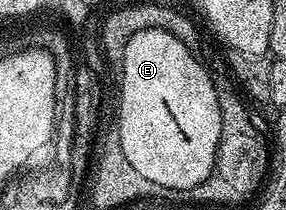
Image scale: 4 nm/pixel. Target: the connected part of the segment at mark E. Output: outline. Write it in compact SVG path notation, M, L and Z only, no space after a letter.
M144 29L140 33L136 33L128 41L128 45L124 49L124 57L120 64L120 94L118 99L118 147L121 158L128 161L128 165L133 165L143 177L148 177L148 181L156 181L156 185L160 185L164 189L168 189L172 193L189 193L193 187L203 183L212 173L214 162L216 161L216 153L220 145L220 105L218 104L219 88L214 87L214 83L210 80L208 72L202 68L202 63L198 60L199 56L191 51L185 38L177 39L172 37L172 33L164 33L164 29Z

